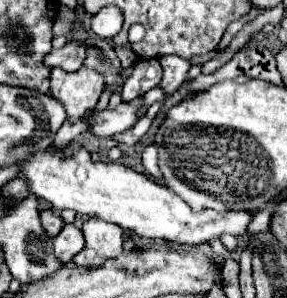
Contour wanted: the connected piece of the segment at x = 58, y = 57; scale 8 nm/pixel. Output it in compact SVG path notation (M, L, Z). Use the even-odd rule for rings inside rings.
M68 42L64 48L60 50L52 50L46 58L44 58L44 66L48 68L62 68L66 72L76 72L82 66L86 52L78 42Z

